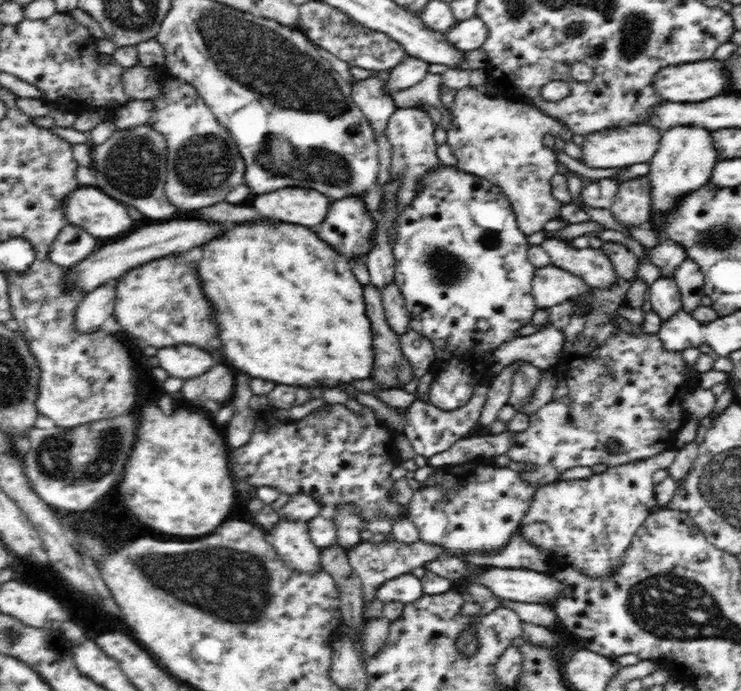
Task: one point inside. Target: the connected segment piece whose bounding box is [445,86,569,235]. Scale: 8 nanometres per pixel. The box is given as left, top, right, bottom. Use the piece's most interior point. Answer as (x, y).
(499, 138)

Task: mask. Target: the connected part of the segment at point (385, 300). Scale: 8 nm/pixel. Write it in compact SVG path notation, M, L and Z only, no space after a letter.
M392 280L390 285L381 289L381 298L384 307L385 318L390 329L402 336L411 329L410 316L403 300L403 295L396 282Z

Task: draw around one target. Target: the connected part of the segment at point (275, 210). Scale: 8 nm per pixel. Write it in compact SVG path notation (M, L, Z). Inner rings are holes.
M282 188L264 196L256 196L254 210L260 216L292 222L300 226L314 226L325 219L331 199L321 192L304 188Z

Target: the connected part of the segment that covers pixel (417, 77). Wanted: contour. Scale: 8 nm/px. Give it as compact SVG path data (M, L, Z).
M407 55L400 64L397 64L390 70L389 75L384 75L385 86L383 92L390 97L389 92L407 90L408 88L419 84L424 80L426 74L428 74L428 66L429 63L424 62L424 60Z

